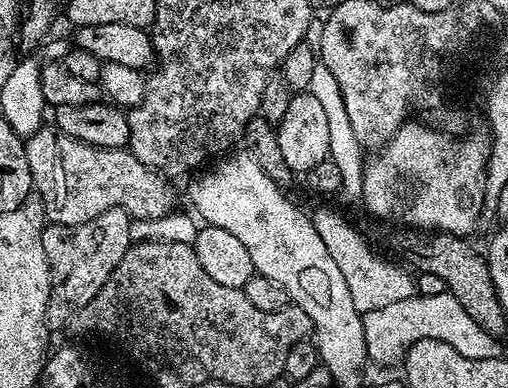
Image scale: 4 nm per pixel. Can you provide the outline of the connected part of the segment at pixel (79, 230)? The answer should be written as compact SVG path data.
M113 207L83 225L64 227L61 223L49 223L41 227L43 253L47 253L49 266L47 319L53 316L53 307L83 309L83 305L95 297L89 287L103 289L103 285L107 285L107 277L111 277L115 265L123 261L123 253L131 246L129 226L129 214L120 207Z

